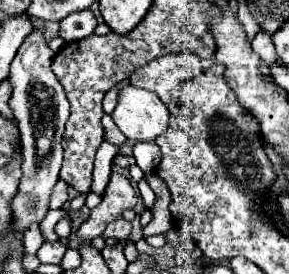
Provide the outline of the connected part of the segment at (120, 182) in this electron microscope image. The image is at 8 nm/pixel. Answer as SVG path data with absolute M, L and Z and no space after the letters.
M111 173L101 203L95 209L91 209L91 217L83 223L83 229L77 231L77 237L85 241L99 237L111 221L119 219L125 209L133 209L135 203L137 203L137 193L131 187L129 179L119 173Z

